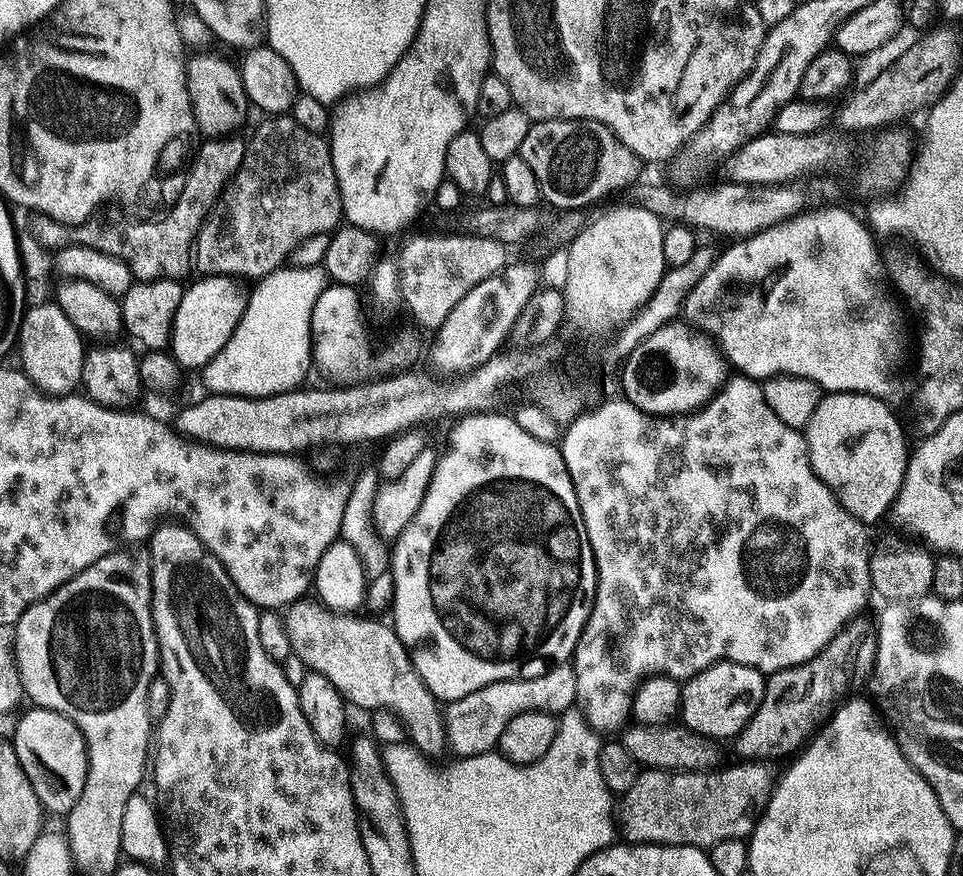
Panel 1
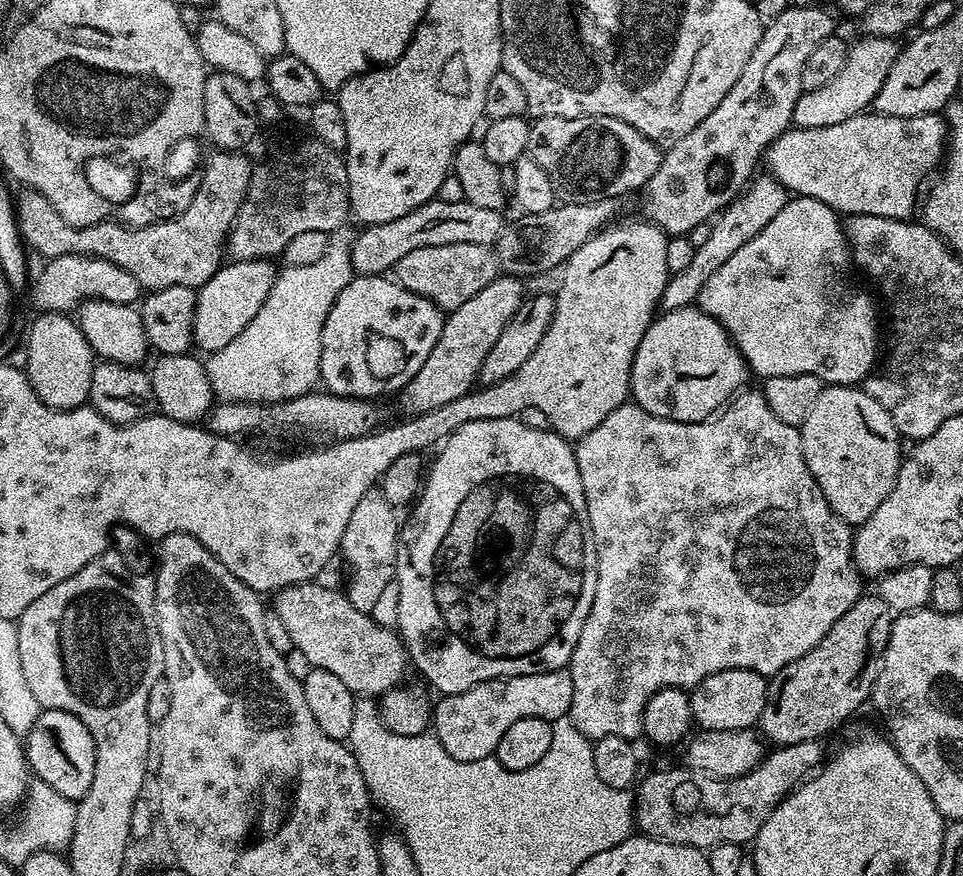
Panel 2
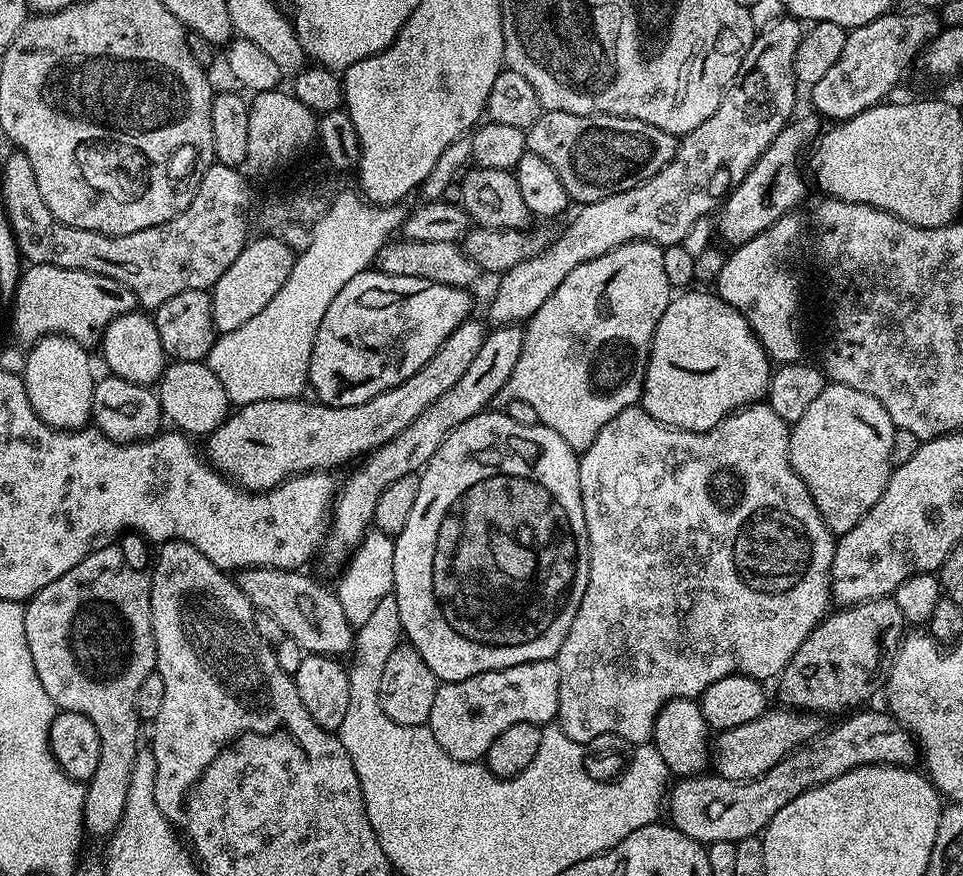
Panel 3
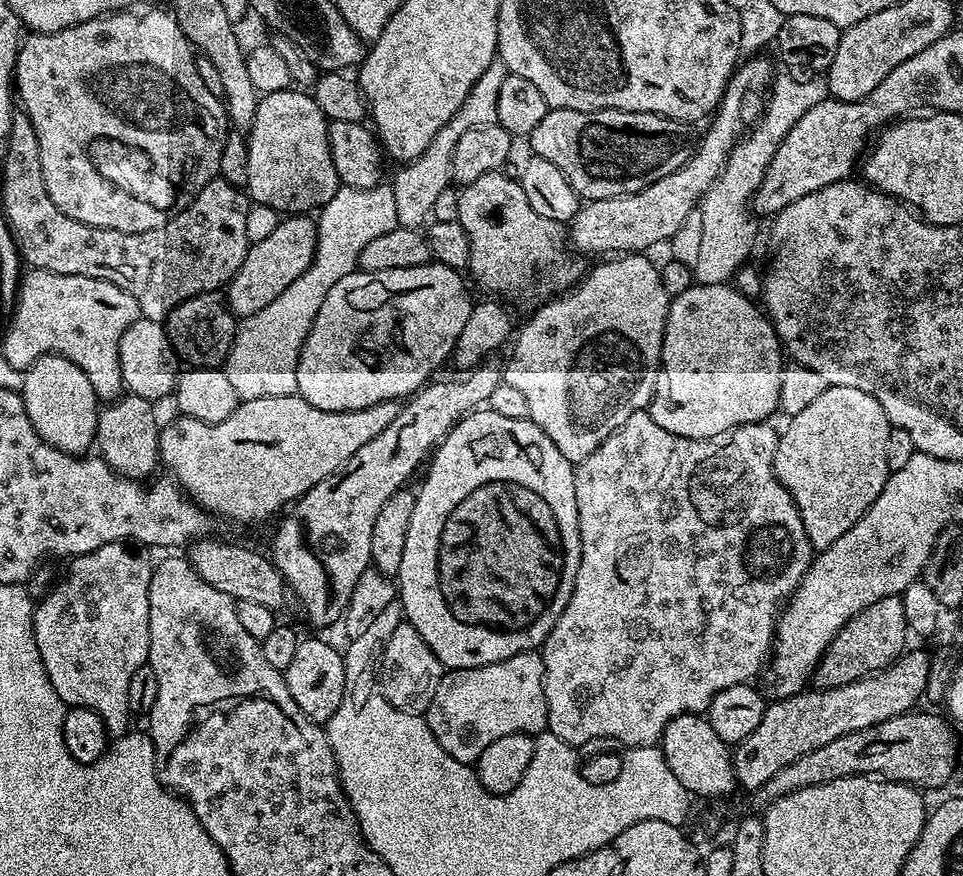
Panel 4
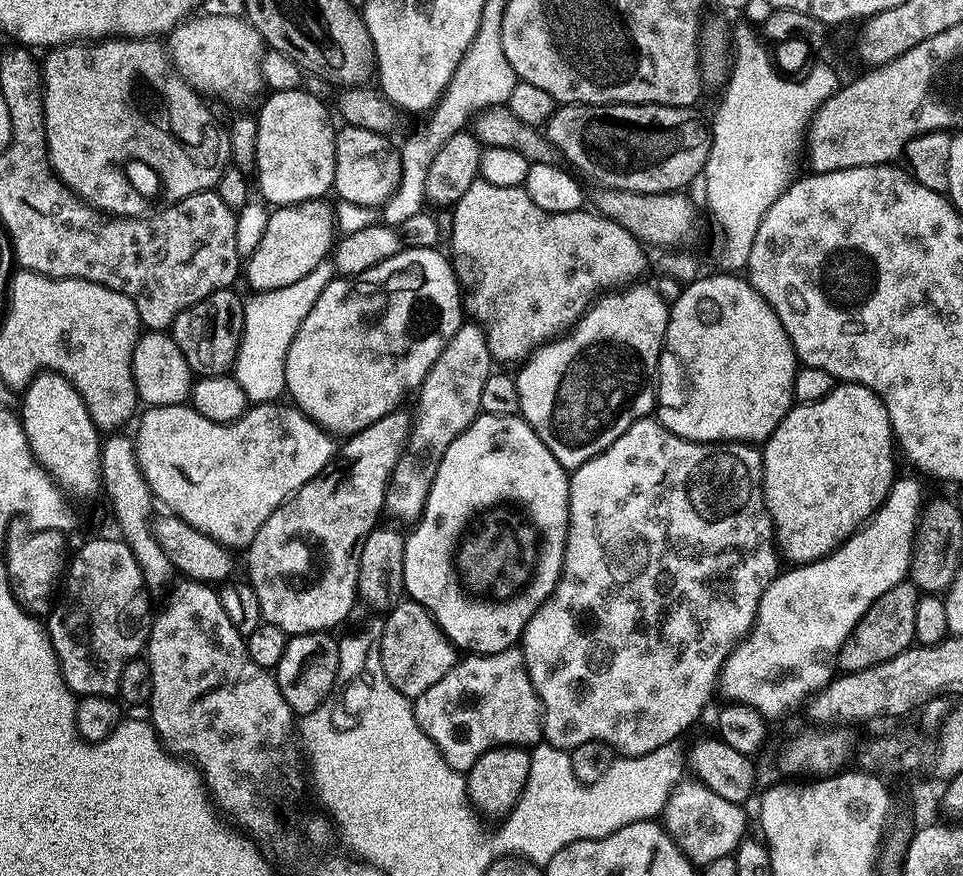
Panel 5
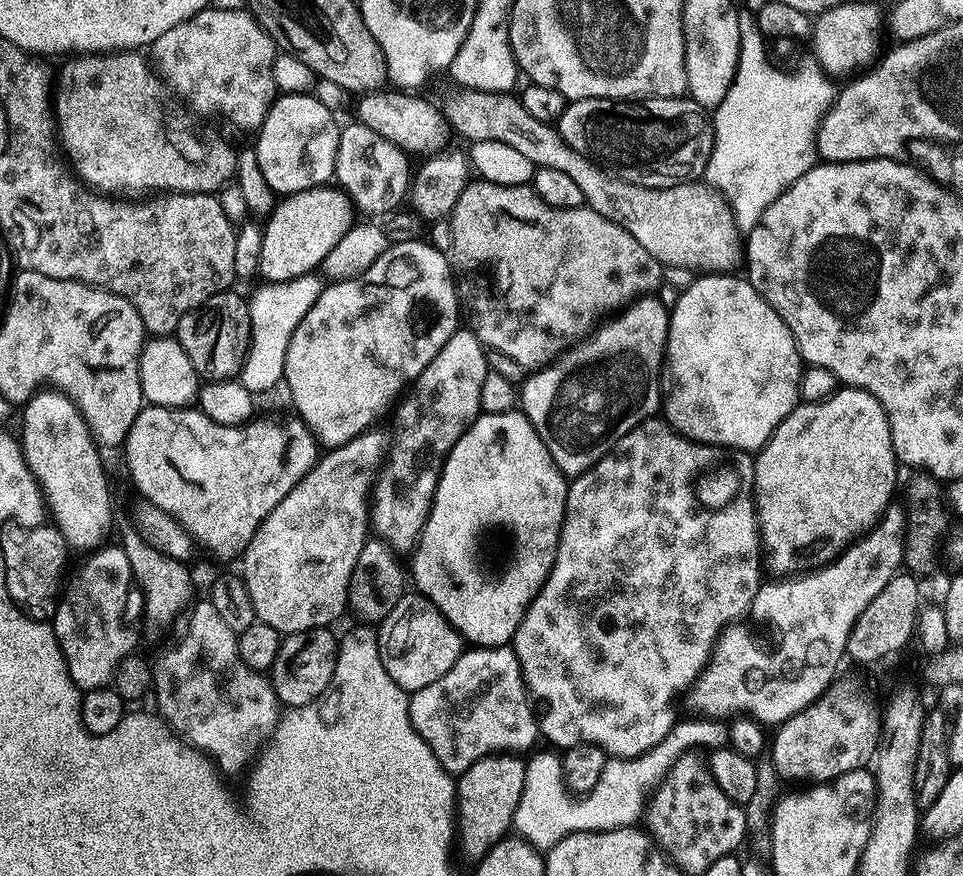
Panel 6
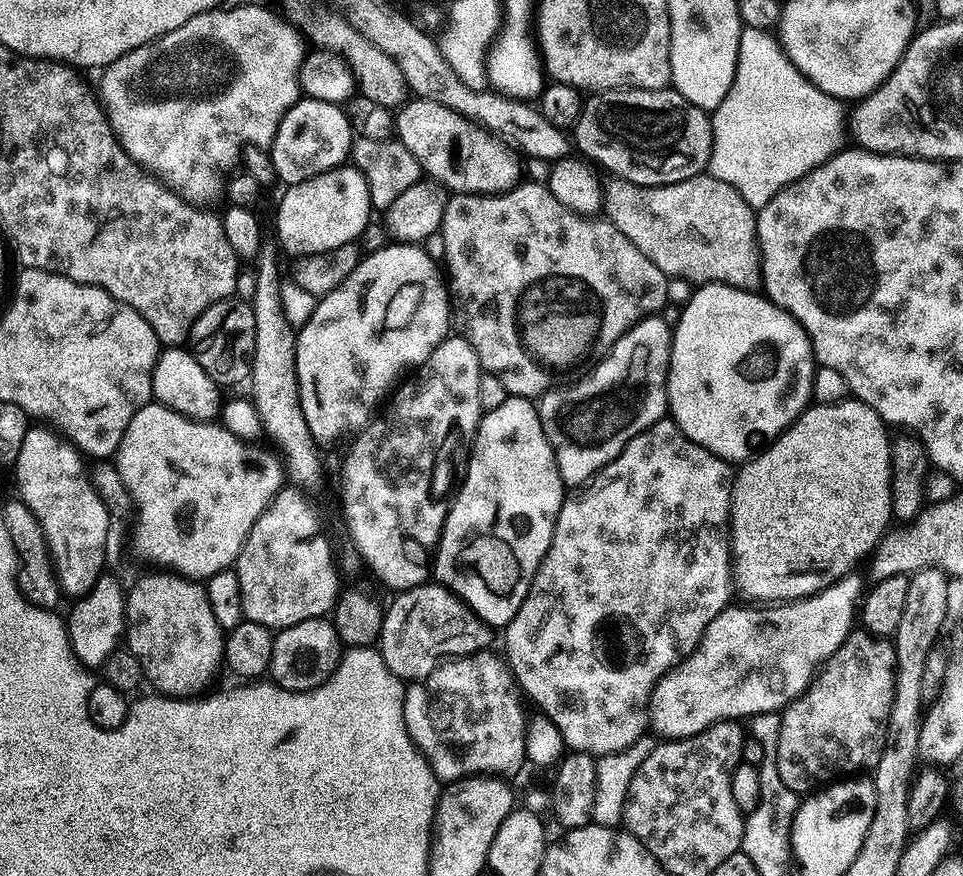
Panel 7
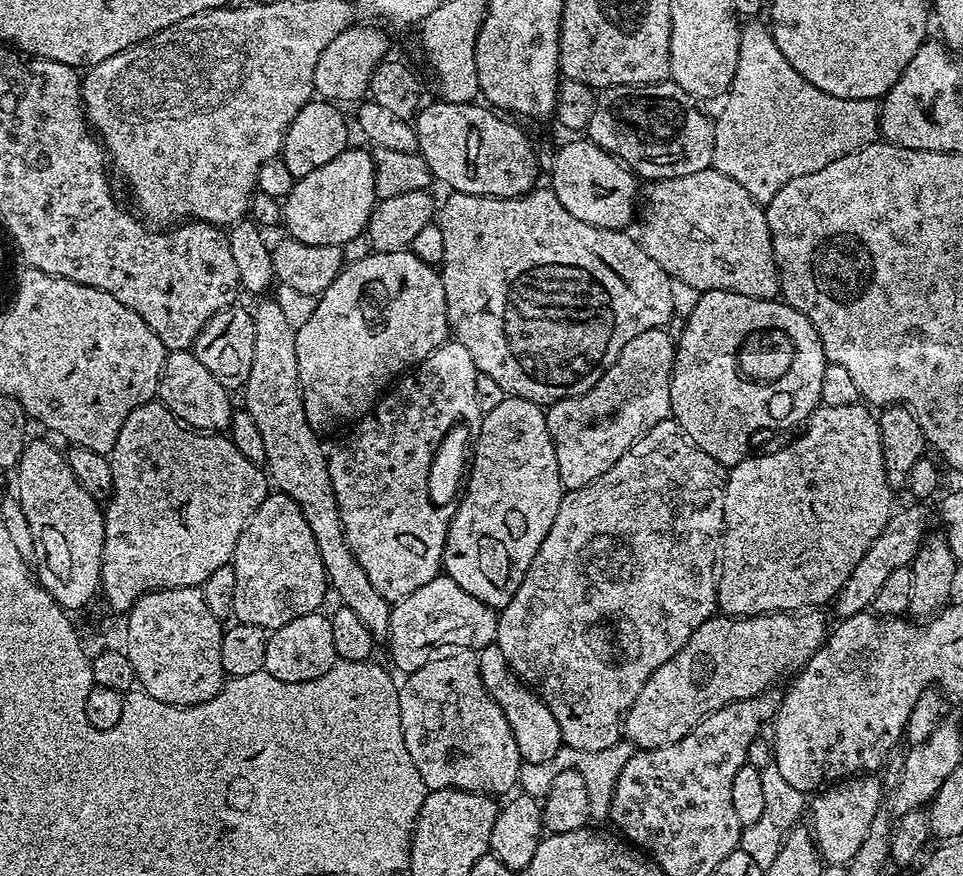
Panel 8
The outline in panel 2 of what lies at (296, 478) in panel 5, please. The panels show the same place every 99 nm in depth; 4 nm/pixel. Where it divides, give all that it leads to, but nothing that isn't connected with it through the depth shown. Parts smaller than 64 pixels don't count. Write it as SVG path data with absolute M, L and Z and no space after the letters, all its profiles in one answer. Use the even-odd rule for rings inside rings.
M497 275L485 288L478 290L474 298L466 298L462 306L445 315L442 334L438 334L438 342L434 342L430 358L422 362L422 370L418 370L412 381L398 393L400 404L408 416L438 410L438 406L446 406L446 402L454 402L454 398L462 398L473 389L486 354L490 354L498 342L498 334L502 334L506 322L510 322L518 306L526 299L524 284L523 279L515 276Z

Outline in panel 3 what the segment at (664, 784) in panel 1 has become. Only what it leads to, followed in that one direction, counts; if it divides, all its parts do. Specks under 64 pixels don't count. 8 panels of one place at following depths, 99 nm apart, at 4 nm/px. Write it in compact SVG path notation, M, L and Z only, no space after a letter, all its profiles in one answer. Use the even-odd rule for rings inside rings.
M868 710L853 711L841 719L845 719L841 724L836 724L833 728L825 727L819 736L815 736L800 748L789 752L786 758L779 760L757 780L727 780L715 774L685 776L677 779L666 793L666 816L667 812L669 816L667 819L679 832L699 840L705 846L714 843L715 840L735 842L742 838L760 836L774 818L774 814L778 814L778 810L782 810L782 806L786 806L786 802L794 802L794 798L798 798L798 794L830 782L850 770L871 764L915 765L915 760L916 763L918 760L918 745L912 739L912 733L907 732L887 711L864 711Z

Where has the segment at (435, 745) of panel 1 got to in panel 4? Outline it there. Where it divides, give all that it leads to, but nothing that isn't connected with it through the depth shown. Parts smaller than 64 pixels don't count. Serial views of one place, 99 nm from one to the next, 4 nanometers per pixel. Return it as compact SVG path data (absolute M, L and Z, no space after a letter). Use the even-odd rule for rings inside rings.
M200 538L191 545L190 559L194 570L214 590L222 590L232 600L242 602L262 602L262 606L280 610L290 600L290 589L285 584L282 574L277 571L267 555L255 552L252 548L243 548L240 544L222 544L213 538Z

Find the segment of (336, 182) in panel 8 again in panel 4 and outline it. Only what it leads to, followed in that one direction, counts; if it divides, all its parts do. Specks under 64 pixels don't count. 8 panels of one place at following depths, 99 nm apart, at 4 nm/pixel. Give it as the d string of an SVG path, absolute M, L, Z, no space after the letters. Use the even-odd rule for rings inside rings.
M288 214L266 238L249 247L242 266L226 286L226 303L233 316L247 318L258 314L262 306L270 306L294 278L310 266L316 253L316 220L308 214Z

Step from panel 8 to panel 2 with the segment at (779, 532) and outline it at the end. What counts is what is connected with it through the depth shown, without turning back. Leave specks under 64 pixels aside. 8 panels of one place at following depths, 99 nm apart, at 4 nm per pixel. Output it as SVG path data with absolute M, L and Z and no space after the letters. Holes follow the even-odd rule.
M833 384L821 387L818 402L814 402L810 414L806 414L799 430L806 466L810 474L814 474L814 482L818 482L826 502L830 502L830 510L850 526L864 524L866 518L870 518L870 514L874 514L878 506L882 506L900 473L902 437L894 426L890 414L859 387Z

